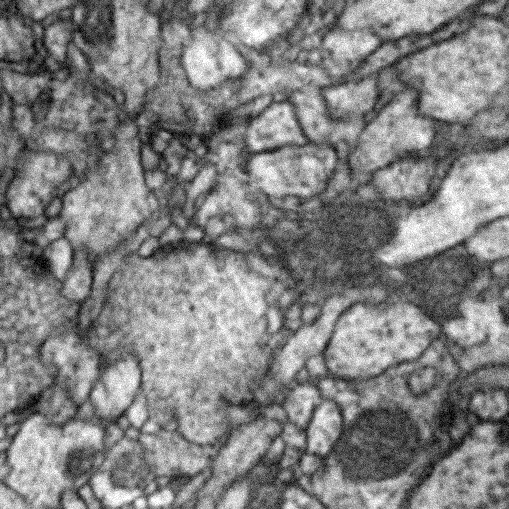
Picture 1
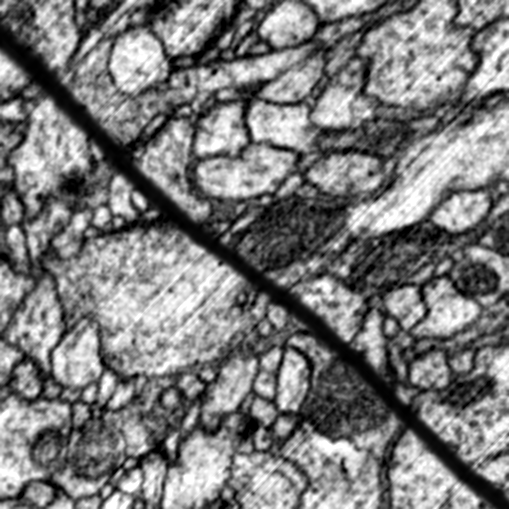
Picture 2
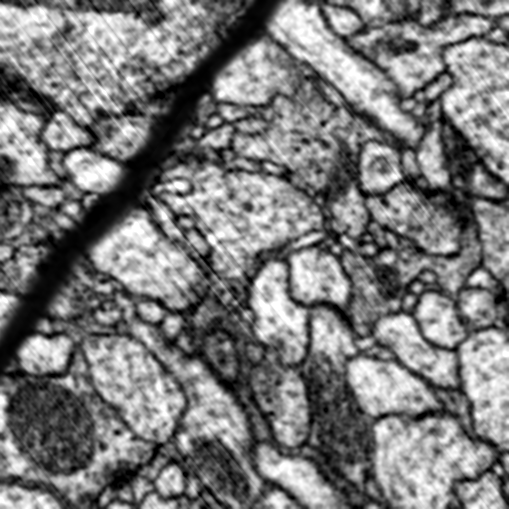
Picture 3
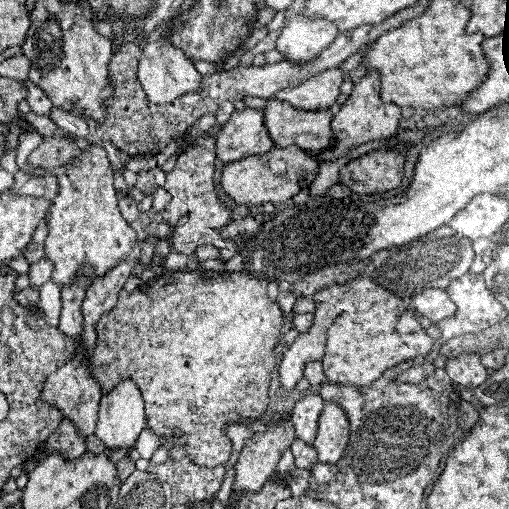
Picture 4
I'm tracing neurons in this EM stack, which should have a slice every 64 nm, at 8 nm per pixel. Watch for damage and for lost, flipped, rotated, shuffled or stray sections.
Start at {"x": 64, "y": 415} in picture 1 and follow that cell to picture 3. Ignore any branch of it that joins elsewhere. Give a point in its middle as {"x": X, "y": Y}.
{"x": 60, "y": 134}

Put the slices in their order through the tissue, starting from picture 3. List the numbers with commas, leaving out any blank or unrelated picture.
3, 2, 4, 1

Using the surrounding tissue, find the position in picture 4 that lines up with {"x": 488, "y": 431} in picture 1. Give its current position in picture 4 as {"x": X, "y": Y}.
{"x": 495, "y": 417}

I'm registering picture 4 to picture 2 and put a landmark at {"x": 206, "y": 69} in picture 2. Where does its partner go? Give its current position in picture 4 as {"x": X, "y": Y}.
{"x": 230, "y": 77}

